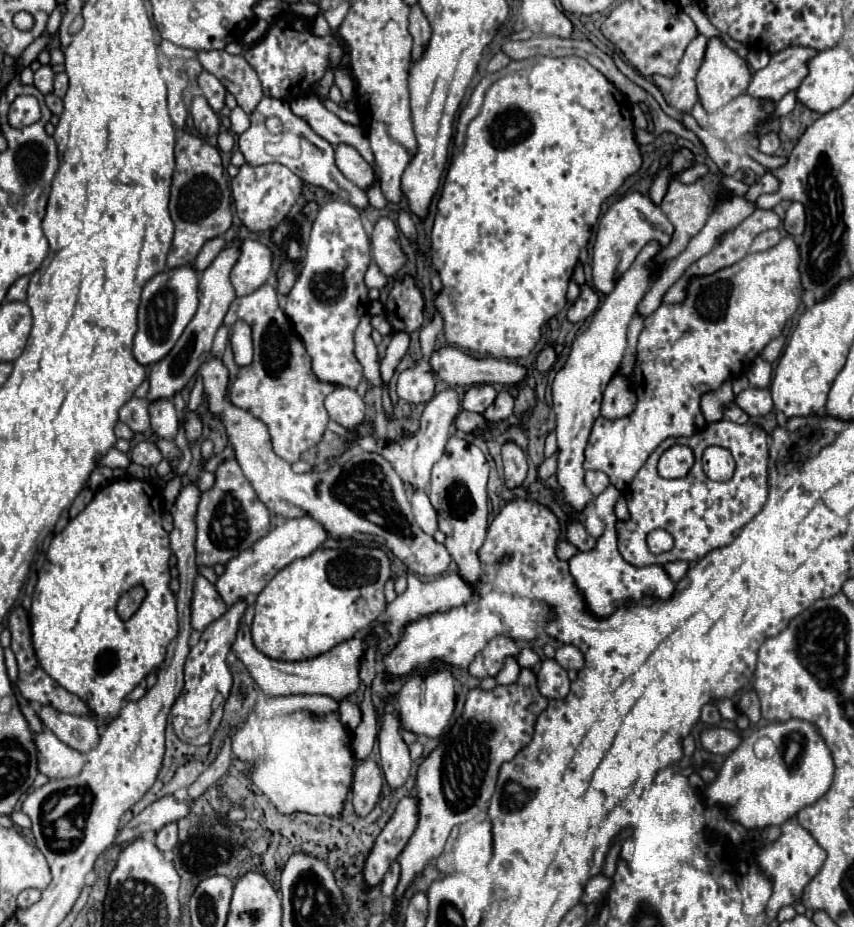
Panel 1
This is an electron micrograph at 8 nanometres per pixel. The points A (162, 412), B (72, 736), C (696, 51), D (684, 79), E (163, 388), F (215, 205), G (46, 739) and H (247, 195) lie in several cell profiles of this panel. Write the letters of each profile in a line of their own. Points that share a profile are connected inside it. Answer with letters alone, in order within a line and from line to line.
A
B
C D
E
F
G
H

